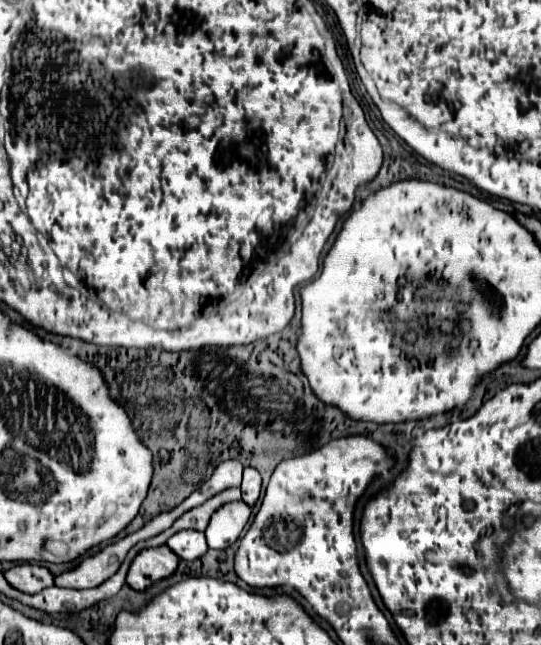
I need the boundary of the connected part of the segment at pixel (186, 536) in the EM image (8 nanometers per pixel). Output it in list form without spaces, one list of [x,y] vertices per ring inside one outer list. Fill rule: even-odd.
[[[183,529],[181,533],[175,533],[173,537],[169,537],[167,545],[185,561],[193,561],[207,551],[205,535],[193,529]]]

